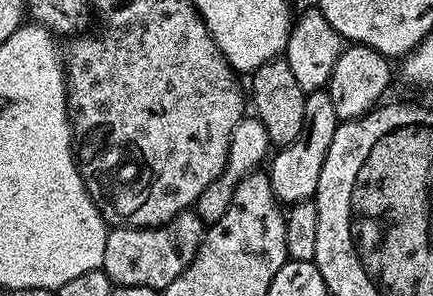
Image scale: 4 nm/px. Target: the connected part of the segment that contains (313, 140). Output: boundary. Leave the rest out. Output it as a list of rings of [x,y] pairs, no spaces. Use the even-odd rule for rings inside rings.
[[[328,90],[308,92],[303,105],[303,129],[293,143],[280,148],[272,156],[267,167],[267,174],[271,181],[271,189],[275,189],[275,197],[282,204],[292,205],[312,200],[317,193],[319,173],[323,173],[323,161],[327,161],[327,149],[331,149],[331,140],[335,137],[338,125],[335,105],[331,105]]]

